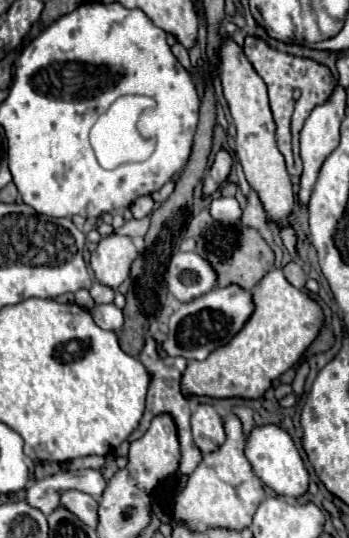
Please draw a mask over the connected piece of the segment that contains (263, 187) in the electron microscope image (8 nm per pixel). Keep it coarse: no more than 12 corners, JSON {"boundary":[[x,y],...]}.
{"boundary":[[233,40],[223,42],[223,94],[237,156],[269,218],[293,196],[275,144],[267,86]]}

